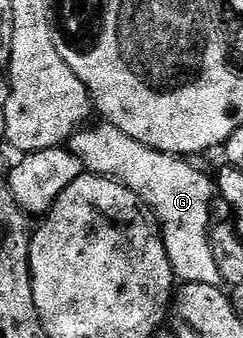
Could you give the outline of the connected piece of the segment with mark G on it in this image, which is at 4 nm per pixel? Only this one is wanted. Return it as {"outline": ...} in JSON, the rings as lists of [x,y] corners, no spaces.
{"outline":[[[103,124],[100,130],[90,130],[75,134],[69,143],[69,149],[81,160],[84,171],[124,182],[137,192],[137,196],[141,196],[165,231],[171,267],[180,283],[220,285],[223,277],[209,246],[213,225],[211,201],[217,198],[217,186],[212,175],[210,178],[202,174],[191,163],[194,161],[186,157],[166,154],[133,140],[133,136],[121,132],[121,128],[116,126]]]}

